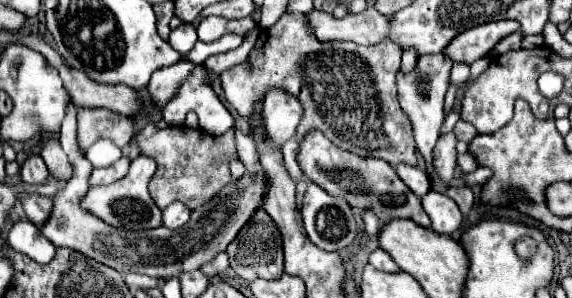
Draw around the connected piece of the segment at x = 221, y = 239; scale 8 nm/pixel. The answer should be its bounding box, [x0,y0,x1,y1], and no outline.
[38,103,266,280]

